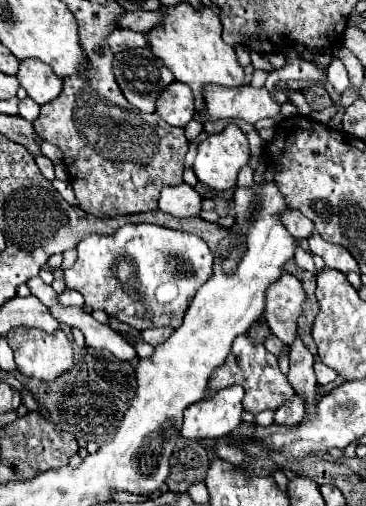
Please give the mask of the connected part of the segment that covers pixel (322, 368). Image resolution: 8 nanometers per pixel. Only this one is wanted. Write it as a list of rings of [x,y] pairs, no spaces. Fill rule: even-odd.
[[[315,362],[315,374],[317,374],[317,382],[321,384],[321,386],[325,386],[325,384],[329,384],[329,382],[333,382],[335,378],[337,378],[337,372],[335,370],[331,370],[329,366],[325,366],[323,362]]]

